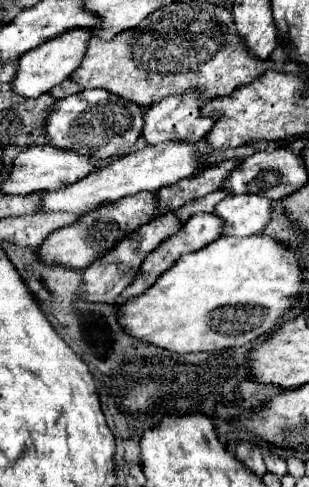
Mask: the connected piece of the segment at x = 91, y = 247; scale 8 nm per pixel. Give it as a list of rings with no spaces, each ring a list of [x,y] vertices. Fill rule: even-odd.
[[[140,192],[134,196],[120,198],[112,204],[104,204],[102,208],[96,208],[84,216],[80,216],[70,228],[60,228],[58,232],[52,232],[48,240],[40,246],[38,254],[40,260],[46,260],[46,264],[64,264],[68,268],[84,270],[88,268],[94,260],[104,256],[108,250],[112,250],[124,236],[132,234],[138,230],[142,224],[150,222],[158,214],[158,204],[156,204],[156,192]]]

